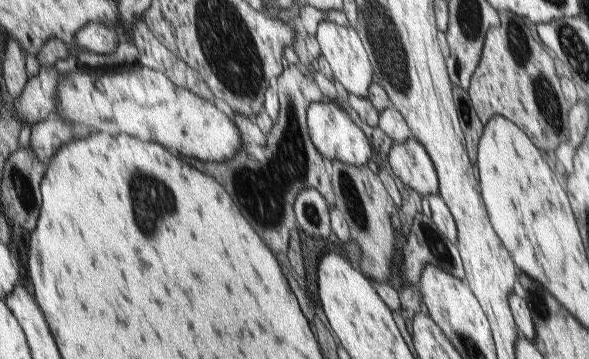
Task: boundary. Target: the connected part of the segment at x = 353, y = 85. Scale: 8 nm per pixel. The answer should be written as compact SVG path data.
M326 19L319 23L316 38L323 57L325 57L333 70L334 79L337 79L349 94L368 98L368 89L374 81L374 72L356 29L350 26L341 27L341 25Z

